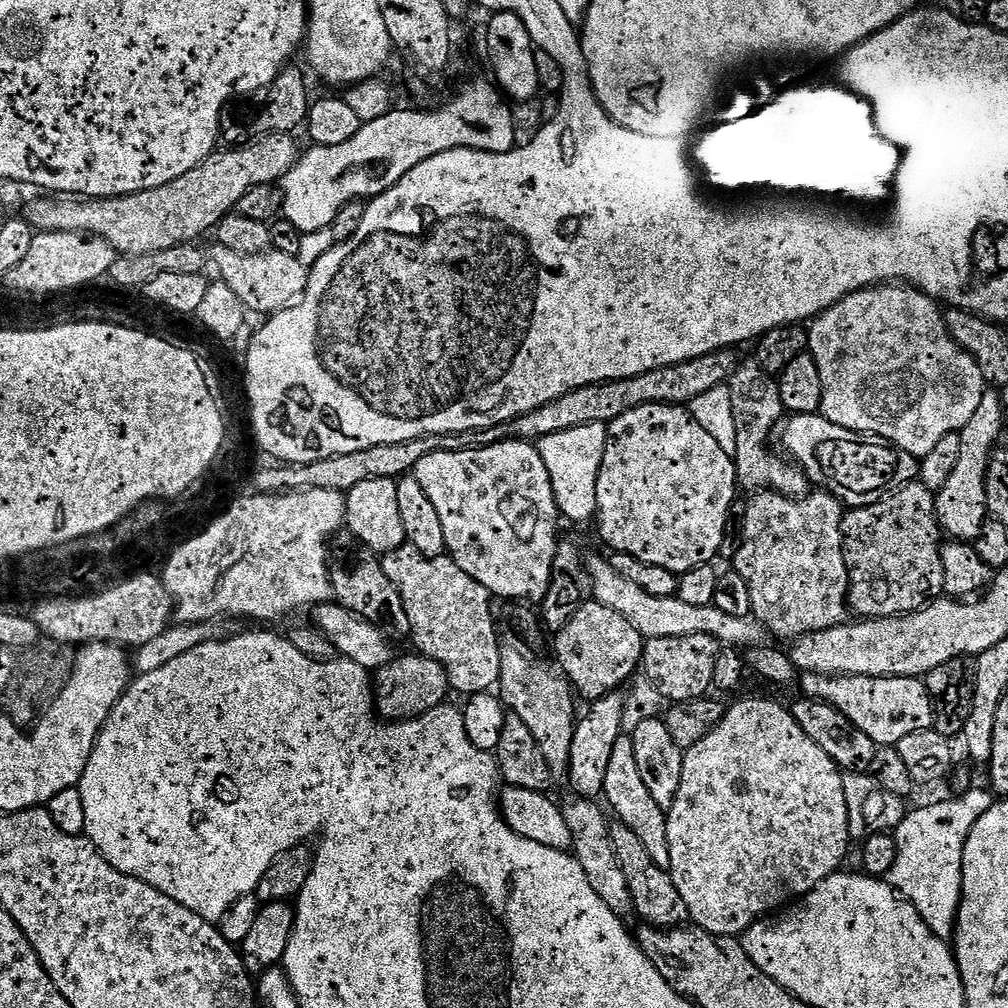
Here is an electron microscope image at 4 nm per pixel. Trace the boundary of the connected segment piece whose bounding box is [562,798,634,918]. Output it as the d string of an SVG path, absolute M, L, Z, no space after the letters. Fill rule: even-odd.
M575 798L576 800L563 801L564 817L566 826L570 826L572 835L572 847L570 849L575 856L578 866L590 878L590 886L594 886L598 898L614 910L614 914L621 918L633 915L632 899L630 898L630 886L626 886L626 877L622 875L622 866L618 864L618 854L614 854L614 842L610 838L610 816L603 807L596 805L597 801L592 798Z

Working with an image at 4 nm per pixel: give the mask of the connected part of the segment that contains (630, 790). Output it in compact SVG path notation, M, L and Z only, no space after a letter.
M622 734L618 742L614 742L614 751L610 754L610 763L606 769L606 782L604 783L603 799L608 799L607 807L614 813L619 823L630 826L634 835L642 841L642 846L650 853L650 858L658 862L666 870L670 866L670 842L666 842L666 822L668 814L666 809L658 806L650 795L650 789L642 779L638 770L638 762L634 759L634 742L631 735Z

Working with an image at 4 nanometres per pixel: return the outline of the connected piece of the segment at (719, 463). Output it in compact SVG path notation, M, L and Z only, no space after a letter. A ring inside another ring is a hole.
M651 404L650 406L638 406L638 410L630 410L622 414L622 418L614 418L608 425L608 441L606 442L606 454L602 454L602 470L598 474L598 506L596 516L600 520L600 536L609 544L612 552L625 552L650 566L662 566L662 570L670 570L677 574L683 574L694 570L703 564L712 564L719 557L722 538L730 528L728 516L733 515L732 504L738 499L738 485L736 483L736 461L733 457L718 446L718 441L688 412L687 407L674 404Z

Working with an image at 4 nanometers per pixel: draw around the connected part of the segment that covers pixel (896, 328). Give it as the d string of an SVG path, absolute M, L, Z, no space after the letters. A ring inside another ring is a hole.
M889 282L858 290L846 298L842 298L834 306L830 306L821 316L817 316L815 320L811 321L808 328L808 351L812 353L814 362L818 362L818 374L822 374L822 406L819 415L834 422L834 426L842 426L851 432L879 436L880 439L887 440L889 444L894 444L896 447L906 450L906 454L917 458L930 454L930 450L934 450L934 446L938 446L938 442L942 442L942 438L946 438L946 434L961 432L966 426L966 422L970 422L970 418L974 418L974 410L978 410L978 402L982 402L986 391L986 381L984 372L978 366L976 359L966 350L962 350L962 346L958 346L958 342L954 342L944 321L944 313L945 309L938 301L930 298L920 289L903 282Z

